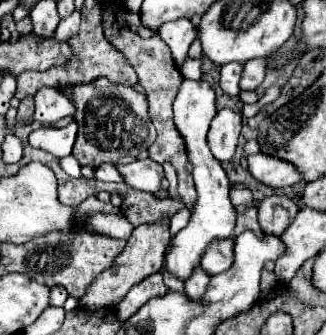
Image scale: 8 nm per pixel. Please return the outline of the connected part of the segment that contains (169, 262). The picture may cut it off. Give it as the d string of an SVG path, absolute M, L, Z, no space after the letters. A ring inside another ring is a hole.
M186 80L180 86L176 102L174 102L174 122L176 122L178 130L180 130L182 138L186 140L188 158L194 164L192 176L194 176L196 192L198 192L194 210L192 210L192 218L190 218L188 226L182 228L174 236L172 248L170 248L168 256L166 256L166 270L174 278L178 278L182 282L186 282L192 276L192 272L200 266L200 260L202 260L206 248L212 242L226 240L226 238L230 238L234 234L236 218L238 218L238 212L236 212L236 208L234 208L234 204L230 200L230 194L228 194L230 192L230 180L228 180L226 172L224 172L224 168L220 166L220 162L208 150L208 144L206 144L206 134L208 134L210 122L216 116L214 102L216 102L214 90L204 80L198 80L198 82Z

